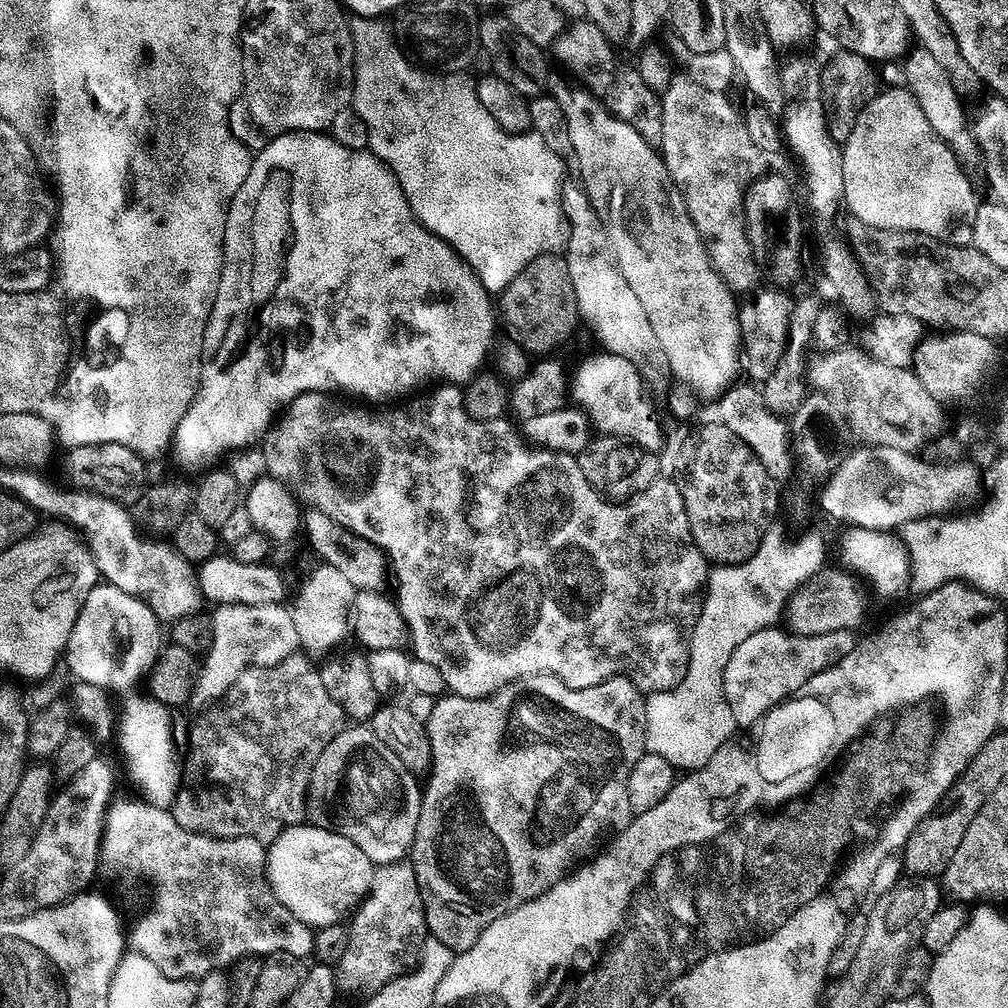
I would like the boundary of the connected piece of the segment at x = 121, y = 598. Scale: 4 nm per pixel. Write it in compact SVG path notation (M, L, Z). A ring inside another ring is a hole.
M97 582L94 590L86 594L86 602L82 602L82 610L78 610L78 618L74 622L74 630L70 630L68 647L66 649L66 668L79 683L89 684L107 690L109 693L124 692L136 683L141 683L142 677L151 669L156 661L156 655L161 650L161 621L140 601L138 596L126 594L126 590L118 590L118 586L107 582Z

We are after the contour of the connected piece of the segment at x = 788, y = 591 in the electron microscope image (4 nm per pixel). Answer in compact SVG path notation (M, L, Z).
M772 526L761 540L749 560L736 565L716 566L709 571L708 587L704 589L704 604L700 607L700 617L694 626L694 634L690 642L690 654L686 674L682 682L678 682L668 692L653 692L645 699L646 706L646 738L644 747L647 751L658 754L670 762L677 770L695 770L706 766L710 758L722 747L727 740L733 739L738 725L734 722L734 714L730 714L730 706L726 706L722 678L726 670L726 662L730 662L730 654L738 650L741 642L746 642L750 634L763 628L773 627L776 620L781 619L782 611L792 593L800 585L825 567L824 540L816 532L808 532L805 536L792 542Z

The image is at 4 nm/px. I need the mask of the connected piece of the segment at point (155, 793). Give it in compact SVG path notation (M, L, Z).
M147 694L132 696L124 704L124 709L118 712L118 734L120 730L120 756L124 759L124 768L132 779L145 804L153 804L159 808L171 809L176 791L180 788L181 761L176 760L176 744L172 741L173 713L165 704L160 704Z

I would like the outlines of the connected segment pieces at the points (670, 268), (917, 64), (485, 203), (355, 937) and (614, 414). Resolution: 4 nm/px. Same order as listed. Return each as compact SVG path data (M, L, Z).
M603 103L588 104L585 108L568 106L564 113L570 130L572 156L580 171L579 183L594 210L602 213L618 270L622 270L622 278L626 278L630 290L634 290L638 302L642 302L642 310L646 310L646 318L650 318L650 326L666 353L673 377L681 380L689 388L684 387L689 393L697 392L704 400L718 401L737 383L736 375L742 372L738 300L714 270L704 240L686 210L682 194L666 170L663 156L645 142L634 126L612 115Z
M917 47L913 49L903 61L905 87L912 93L912 97L918 102L922 109L922 114L929 122L930 128L938 135L940 141L947 145L948 149L954 154L957 163L968 172L981 165L982 157L980 147L977 146L976 136L972 132L970 120L966 118L966 112L961 103L962 98L950 82L946 70L942 69L930 52L925 48Z
M356 18L351 21L356 73L352 83L350 107L359 114L362 122L366 122L367 151L374 153L392 171L394 178L398 178L398 186L402 186L402 194L406 194L406 202L410 202L410 210L414 210L414 214L422 222L422 226L426 226L426 230L430 230L435 236L446 241L473 268L477 278L480 279L482 286L489 294L499 294L503 292L510 281L518 278L518 274L525 266L534 262L534 258L547 252L560 254L565 251L566 221L561 200L562 185L565 183L565 181L563 182L565 161L558 154L554 154L554 150L550 150L550 146L546 146L546 142L542 142L542 137L536 132L531 130L519 134L503 132L498 126L498 122L494 122L494 118L490 118L490 110L486 110L486 106L482 106L476 93L476 80L473 77L464 76L468 74L463 71L433 74L431 71L417 66L396 43L389 25L383 24L382 21L383 19L380 18Z
M411 863L382 864L375 869L370 894L351 913L348 941L339 964L335 965L336 987L341 993L361 992L368 998L386 982L416 967L420 948L428 936L424 903Z
M597 351L597 356L588 356L570 376L570 396L575 407L588 417L589 425L597 433L618 436L647 452L659 453L664 440L651 404L648 402L644 381L626 358L613 356L611 352Z

